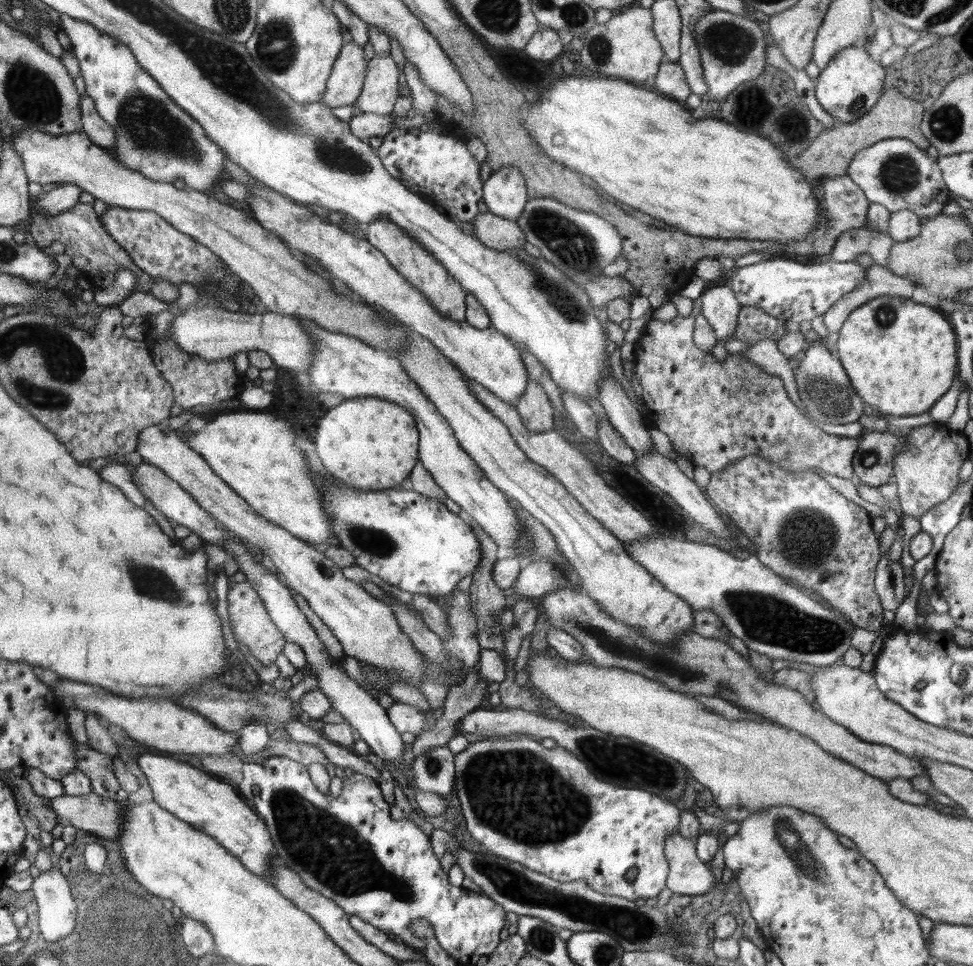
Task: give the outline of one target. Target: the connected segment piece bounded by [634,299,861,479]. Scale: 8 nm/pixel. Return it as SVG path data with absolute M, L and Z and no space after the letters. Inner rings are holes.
M694 300L694 309L688 317L680 315L662 322L652 317L645 332L634 342L634 363L642 385L642 402L647 408L648 423L668 435L674 451L708 472L720 472L730 462L756 454L784 472L812 471L820 468L826 474L838 478L855 477L852 466L854 453L861 443L859 435L826 433L815 421L808 419L803 411L788 397L783 379L765 372L742 353L728 353L720 362L712 351L698 348L693 341L696 314L701 312L701 300Z

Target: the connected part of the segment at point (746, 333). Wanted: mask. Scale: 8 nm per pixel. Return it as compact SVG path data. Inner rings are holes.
M742 306L732 339L748 341L750 345L754 345L756 342L770 337L770 335L774 337L774 341L778 342L786 333L788 333L788 329L784 321L766 314L760 308Z

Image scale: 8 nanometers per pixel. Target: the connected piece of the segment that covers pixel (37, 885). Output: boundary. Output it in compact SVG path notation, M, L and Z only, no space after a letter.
M58 874L44 876L35 880L31 885L31 892L37 902L39 913L40 934L48 942L56 942L60 938L66 938L68 934L72 934L77 924L77 906L76 901L71 896L69 883L60 878Z

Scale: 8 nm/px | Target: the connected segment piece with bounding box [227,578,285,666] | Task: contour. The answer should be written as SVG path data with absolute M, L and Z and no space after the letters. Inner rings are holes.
M235 578L230 579L228 585L228 614L230 626L236 640L248 648L248 652L262 666L271 666L276 662L278 656L283 654L285 646L284 635L274 625L274 621L270 618L264 601L260 599L260 595L254 589L254 585L250 581L238 581Z

